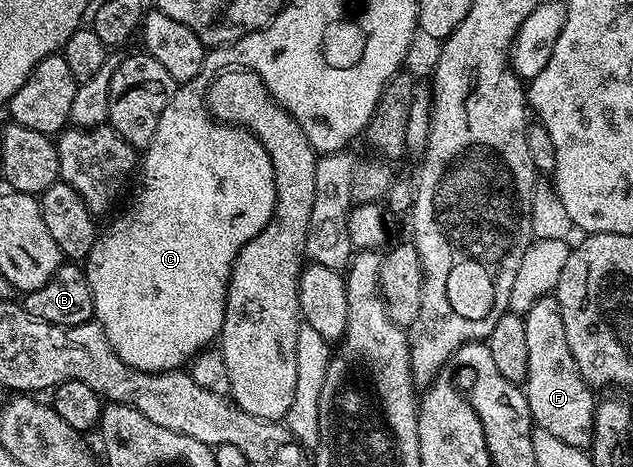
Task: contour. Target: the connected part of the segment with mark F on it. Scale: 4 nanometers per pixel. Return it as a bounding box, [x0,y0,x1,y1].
[524,295,596,450]

